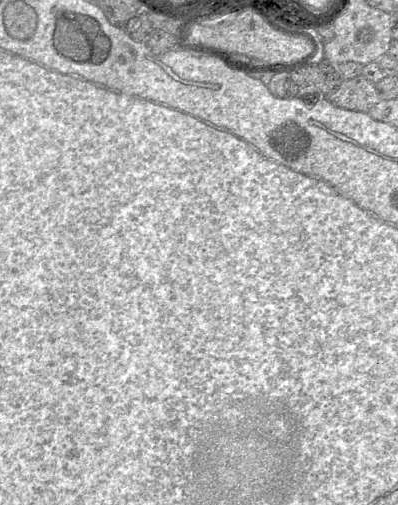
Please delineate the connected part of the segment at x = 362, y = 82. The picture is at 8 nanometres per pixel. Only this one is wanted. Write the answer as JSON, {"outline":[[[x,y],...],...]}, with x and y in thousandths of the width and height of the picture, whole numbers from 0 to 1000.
{"outline":[[[910,149],[887,156],[862,156],[857,168],[822,194],[854,214],[902,222],[925,222],[957,200],[945,166]]]}

